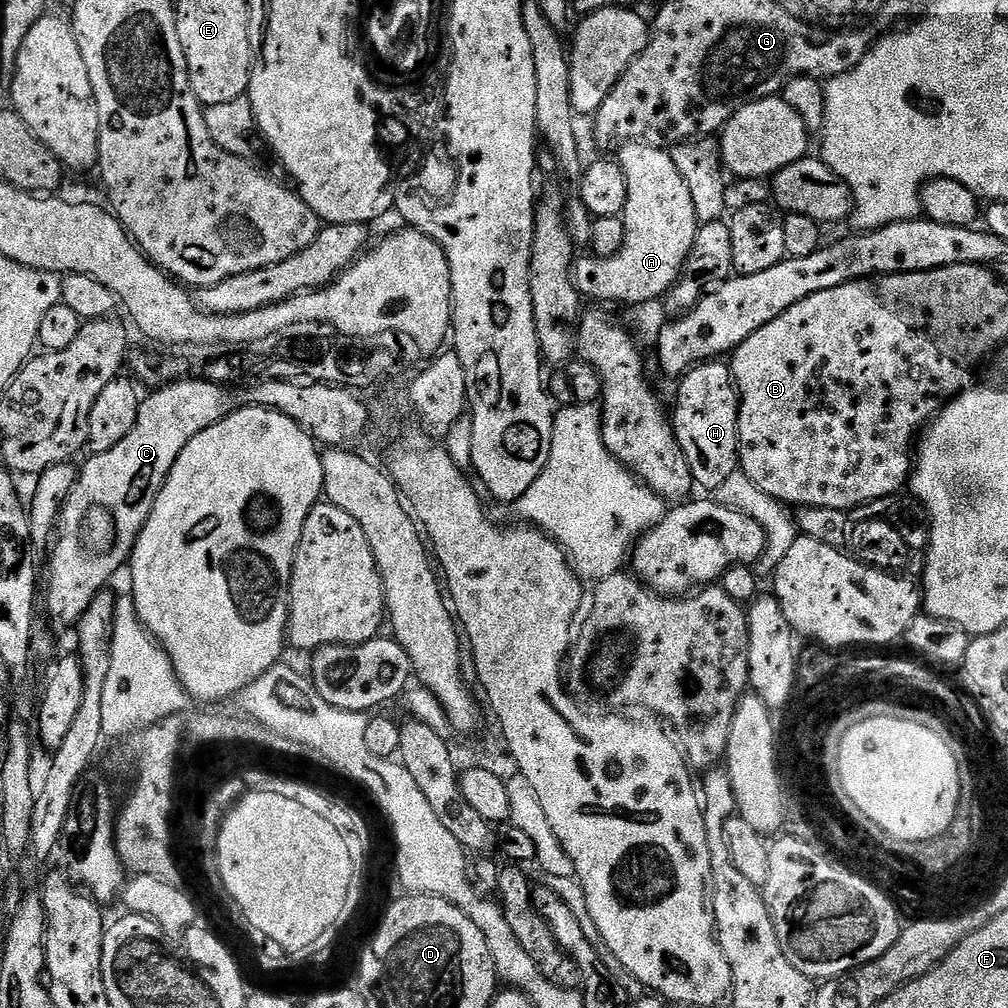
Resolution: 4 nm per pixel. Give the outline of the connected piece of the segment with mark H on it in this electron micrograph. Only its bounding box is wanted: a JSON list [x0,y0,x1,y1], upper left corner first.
[670,359,740,490]

